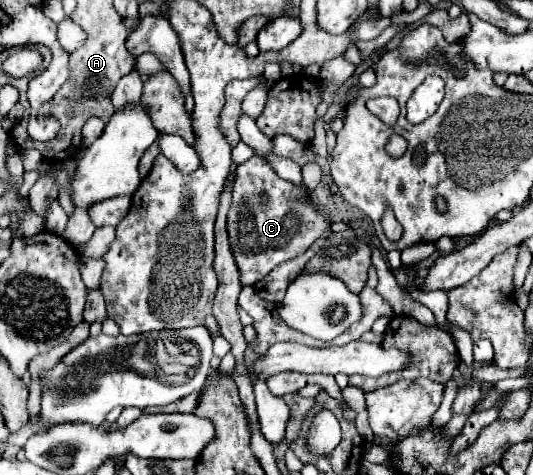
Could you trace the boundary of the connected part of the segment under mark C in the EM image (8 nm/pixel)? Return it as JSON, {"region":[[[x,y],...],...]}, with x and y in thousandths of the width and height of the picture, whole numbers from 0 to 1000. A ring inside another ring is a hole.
{"region":[[[473,331],[443,352],[443,385],[435,394],[435,432],[424,478],[454,600],[477,600],[522,562],[522,554],[567,537],[612,486],[612,465],[574,419],[563,419],[570,411],[574,406],[563,394],[522,373],[492,331]]]}

